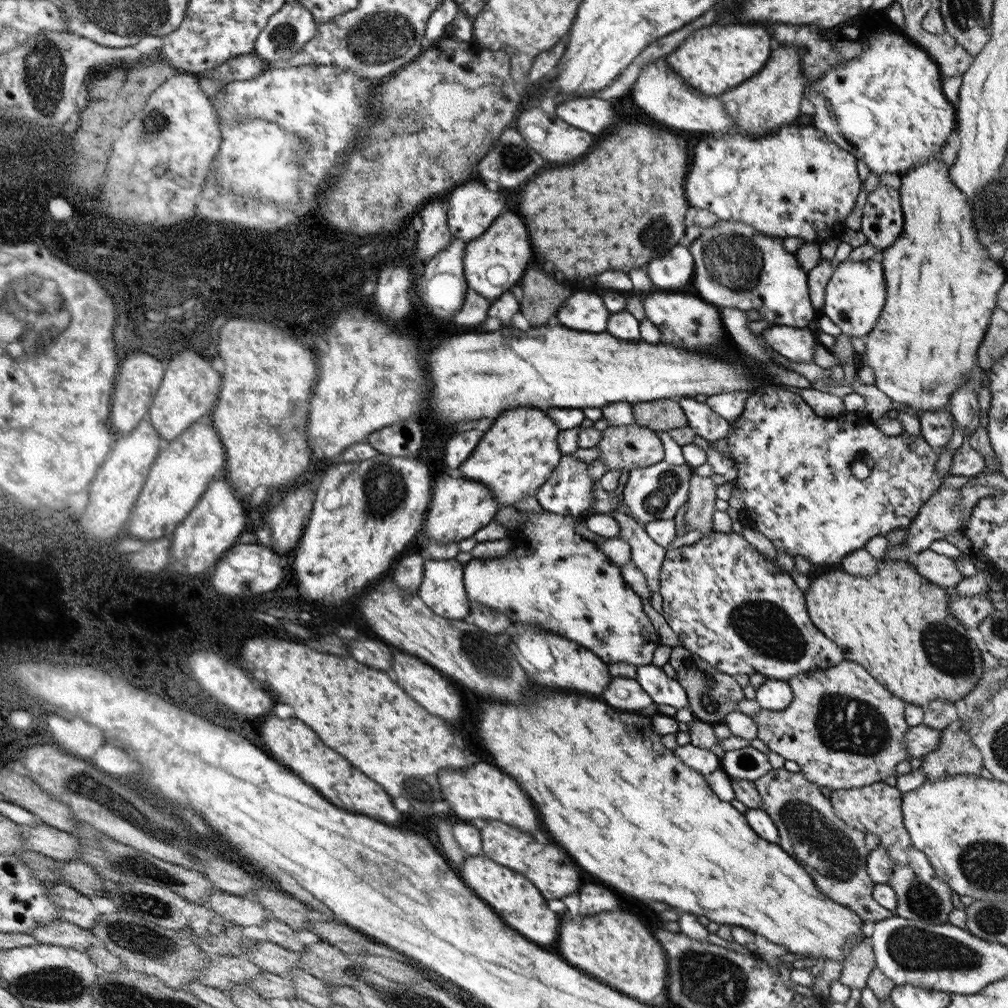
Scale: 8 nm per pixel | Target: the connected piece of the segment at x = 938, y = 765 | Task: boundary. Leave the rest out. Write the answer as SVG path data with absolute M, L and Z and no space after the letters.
M946 727L941 742L923 757L921 768L927 780L945 779L952 775L980 775L983 766L981 752L965 728Z

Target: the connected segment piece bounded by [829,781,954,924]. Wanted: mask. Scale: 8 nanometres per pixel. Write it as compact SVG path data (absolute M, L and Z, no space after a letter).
M884 781L865 787L833 790L830 795L835 815L848 826L876 835L881 847L887 850L886 856L894 863L893 873L887 882L897 894L897 907L894 913L910 920L923 920L930 924L948 922L948 914L954 908L951 896L954 892L944 882L928 861L928 857L916 848L903 825L901 809L903 795L895 787Z

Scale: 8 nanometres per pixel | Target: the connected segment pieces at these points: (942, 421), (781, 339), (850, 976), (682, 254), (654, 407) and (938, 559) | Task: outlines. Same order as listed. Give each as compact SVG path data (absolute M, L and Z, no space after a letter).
M946 406L947 411L932 411L922 412L919 417L921 422L921 437L925 438L931 447L942 448L946 446L952 438L952 419L953 416L949 412L949 407Z
M772 325L764 338L768 344L792 362L810 362L814 358L815 333L808 327L794 328L786 325Z
M863 941L851 944L848 954L843 960L843 969L839 981L849 988L862 988L867 986L867 978L875 967L875 954L871 947L871 941Z
M674 246L666 256L646 268L657 290L682 292L694 280L694 259L687 246Z
M676 400L652 401L643 407L632 404L632 408L636 411L641 410L637 424L650 427L656 432L665 434L672 428L689 426L687 416Z
M929 548L916 554L912 565L923 579L946 590L954 590L963 579L955 559L937 554Z

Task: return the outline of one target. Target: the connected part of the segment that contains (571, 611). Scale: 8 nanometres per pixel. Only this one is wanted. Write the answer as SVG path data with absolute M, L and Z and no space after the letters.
M521 511L525 516L509 537L513 551L509 555L487 559L472 559L463 566L464 587L471 604L482 604L490 610L509 616L514 623L538 625L591 650L605 663L627 662L632 666L652 663L655 650L662 644L656 626L645 614L643 601L621 576L621 568L612 562L594 542L576 533L574 527L583 517Z

